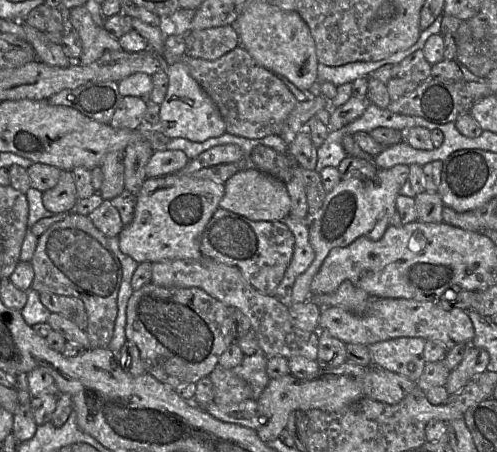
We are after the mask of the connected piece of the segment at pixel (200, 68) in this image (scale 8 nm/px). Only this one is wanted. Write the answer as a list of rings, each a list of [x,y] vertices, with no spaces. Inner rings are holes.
[[[133,18],[132,28],[147,40],[150,49],[163,55],[168,65],[175,62],[186,65],[190,75],[218,107],[227,133],[248,139],[282,135],[283,127],[299,101],[278,75],[258,65],[241,45],[220,58],[209,61],[187,54],[177,56],[170,53],[165,49],[166,36],[158,26]]]

